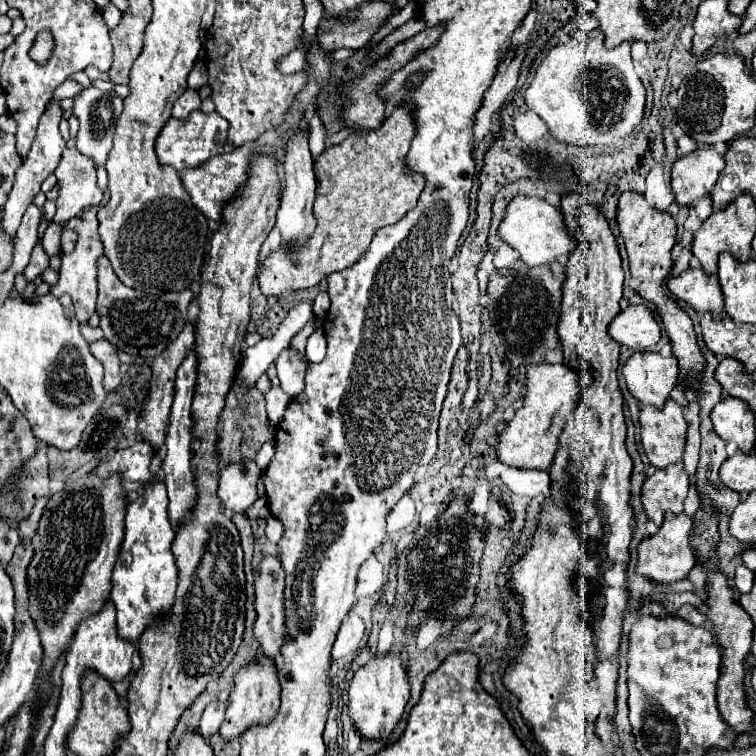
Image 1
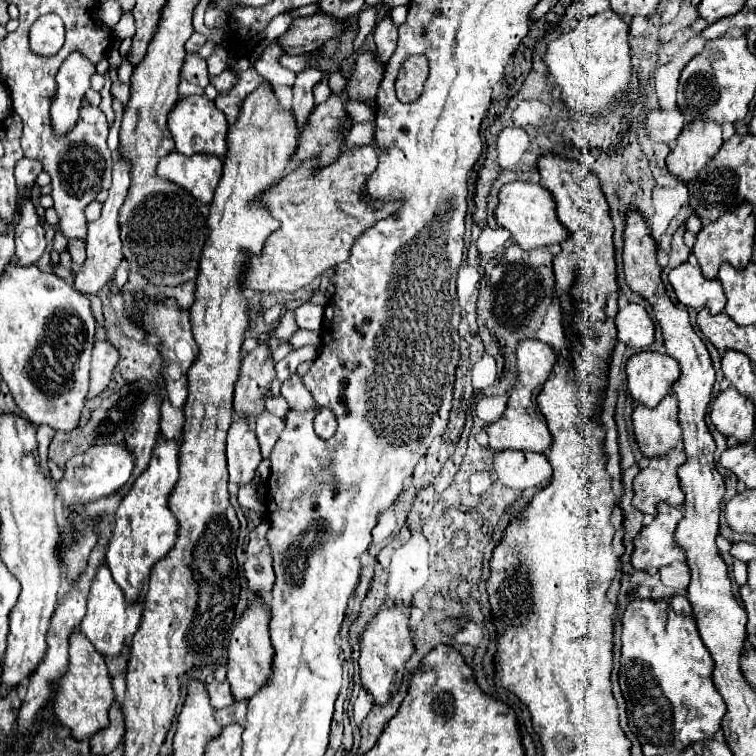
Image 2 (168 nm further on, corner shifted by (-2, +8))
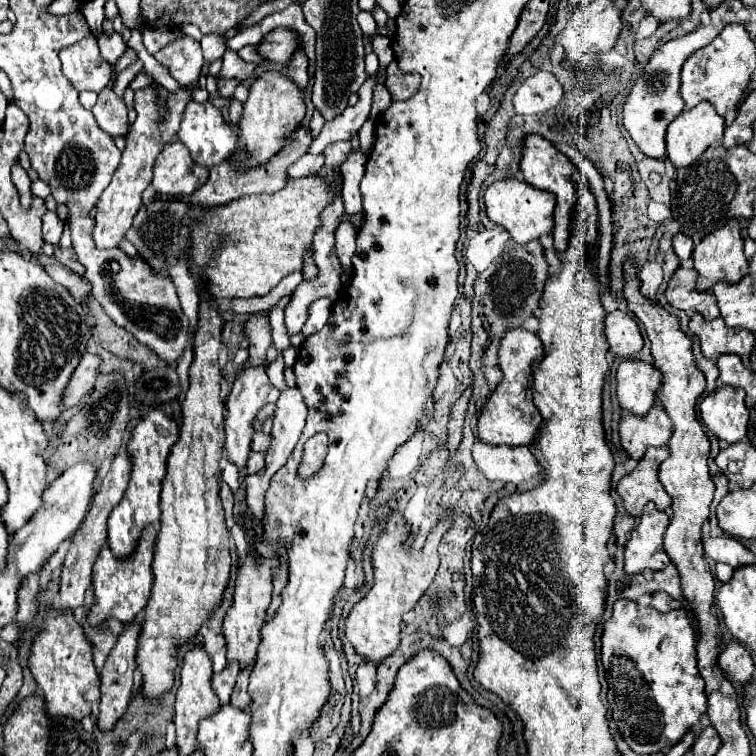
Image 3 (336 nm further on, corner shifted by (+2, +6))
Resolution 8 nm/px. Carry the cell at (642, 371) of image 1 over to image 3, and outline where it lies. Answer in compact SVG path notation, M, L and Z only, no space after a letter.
M623 360L617 368L617 400L623 410L645 416L655 402L661 372L641 360Z

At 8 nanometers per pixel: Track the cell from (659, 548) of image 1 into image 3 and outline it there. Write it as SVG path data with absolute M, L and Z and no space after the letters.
M647 504L641 522L633 528L629 542L625 544L625 572L639 574L643 570L663 570L667 566L667 552L663 548L663 534L667 530L669 516Z

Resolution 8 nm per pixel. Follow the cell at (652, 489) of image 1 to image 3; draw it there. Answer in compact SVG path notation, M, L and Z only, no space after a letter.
M647 456L639 460L637 468L621 478L617 484L617 494L623 498L625 510L639 518L647 502L655 502L657 510L669 508L669 496L657 478L659 460L649 460Z

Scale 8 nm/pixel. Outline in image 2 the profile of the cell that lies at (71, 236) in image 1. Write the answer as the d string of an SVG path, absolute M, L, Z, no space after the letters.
M69 240L67 250L69 250L71 258L73 258L73 264L81 266L83 260L85 260L85 242L83 240Z

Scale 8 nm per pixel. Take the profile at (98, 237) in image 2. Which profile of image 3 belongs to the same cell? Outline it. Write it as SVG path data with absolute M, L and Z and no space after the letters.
M147 86L147 88L135 90L137 120L131 124L131 130L125 136L127 146L125 146L121 164L115 170L111 184L103 190L103 194L99 196L99 200L95 204L95 208L97 208L97 218L95 218L97 226L95 226L93 238L95 238L97 246L101 246L101 248L113 248L113 246L117 246L123 240L123 236L127 234L127 230L131 228L133 218L135 218L137 210L141 208L143 190L153 180L155 158L165 148L165 144L171 142L171 138L177 134L179 122L183 118L185 104L189 100L191 100L191 92L187 88L179 88L177 92L169 92L169 96L165 98L165 106L167 106L169 114L167 116L161 116L159 106L157 106L157 90L155 90L155 86Z

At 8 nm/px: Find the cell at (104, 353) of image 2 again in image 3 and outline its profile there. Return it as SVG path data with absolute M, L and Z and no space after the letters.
M85 352L79 366L75 368L75 372L71 374L69 378L69 384L61 396L61 404L65 408L71 408L75 406L85 394L89 394L89 390L93 390L93 382L97 378L97 372L99 372L99 356L95 354L89 354Z

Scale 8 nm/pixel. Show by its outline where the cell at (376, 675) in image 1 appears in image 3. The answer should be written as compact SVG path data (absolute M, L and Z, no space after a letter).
M391 508L385 518L383 532L373 548L373 588L367 592L363 600L359 600L347 620L345 620L345 634L357 654L365 656L367 660L381 662L387 658L397 646L399 646L399 632L401 632L401 618L407 610L411 610L421 594L429 588L433 582L433 576L439 568L439 544L443 534L451 528L451 514L443 520L439 520L433 530L427 534L423 546L419 550L413 550L407 542L413 538L409 530L405 528L405 518L401 512Z

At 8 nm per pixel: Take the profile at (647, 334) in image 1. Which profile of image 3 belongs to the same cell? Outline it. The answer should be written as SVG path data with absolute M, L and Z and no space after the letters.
M609 312L603 322L609 350L615 356L633 358L643 348L643 336L639 332L639 326L627 312Z

